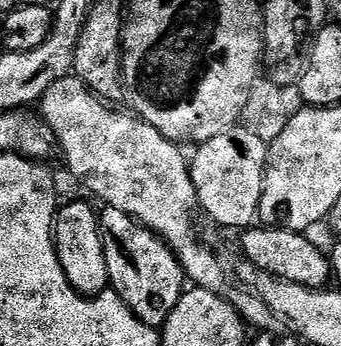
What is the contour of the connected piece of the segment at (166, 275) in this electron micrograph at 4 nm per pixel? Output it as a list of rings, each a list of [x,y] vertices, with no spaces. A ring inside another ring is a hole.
[[[103,208],[100,213],[100,228],[102,230],[102,242],[104,243],[104,259],[108,263],[108,275],[110,276],[109,288],[120,295],[120,299],[137,316],[142,313],[148,327],[161,330],[181,299],[184,286],[187,284],[186,274],[182,272],[182,265],[174,256],[174,250],[166,246],[166,242],[138,224],[133,217],[123,211],[112,208]]]

